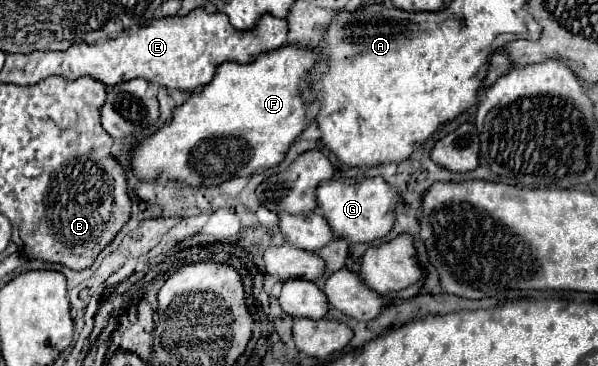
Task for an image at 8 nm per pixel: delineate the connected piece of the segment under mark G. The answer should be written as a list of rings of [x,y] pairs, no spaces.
[[[369,177],[361,183],[331,179],[317,187],[317,203],[337,237],[349,239],[351,243],[371,243],[383,239],[391,231],[395,223],[395,207],[401,203],[401,197],[383,177]]]

